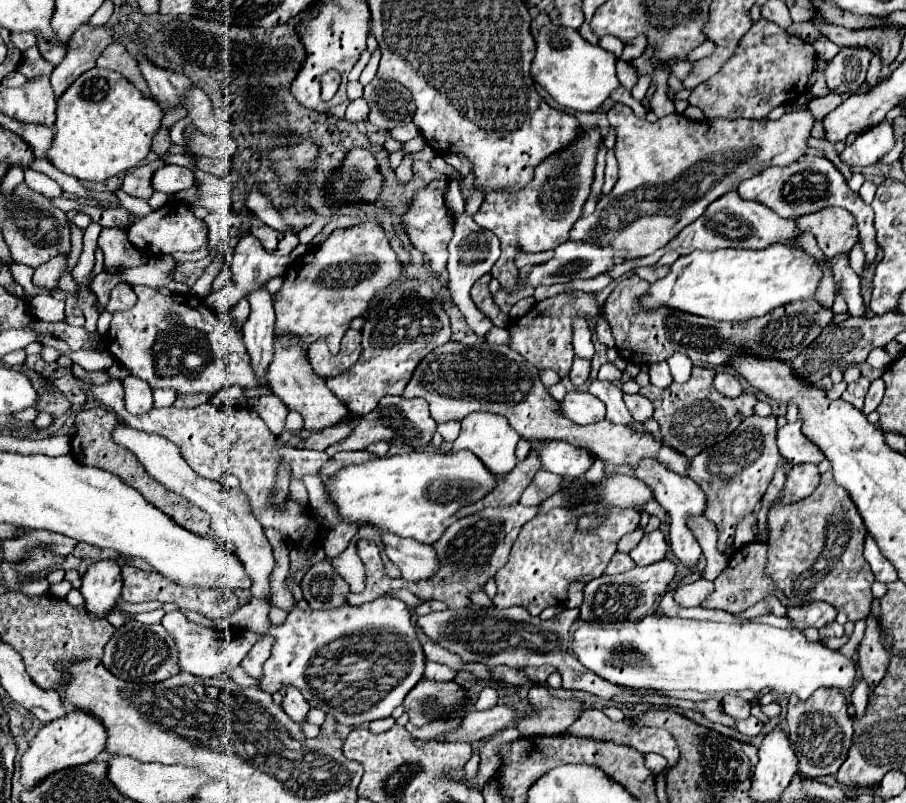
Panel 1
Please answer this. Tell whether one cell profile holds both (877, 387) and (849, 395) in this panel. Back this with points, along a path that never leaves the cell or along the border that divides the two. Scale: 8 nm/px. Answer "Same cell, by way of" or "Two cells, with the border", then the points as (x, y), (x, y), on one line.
Two cells, with the border (863, 410), (864, 400), (867, 396), (867, 391), (869, 390), (870, 383)

